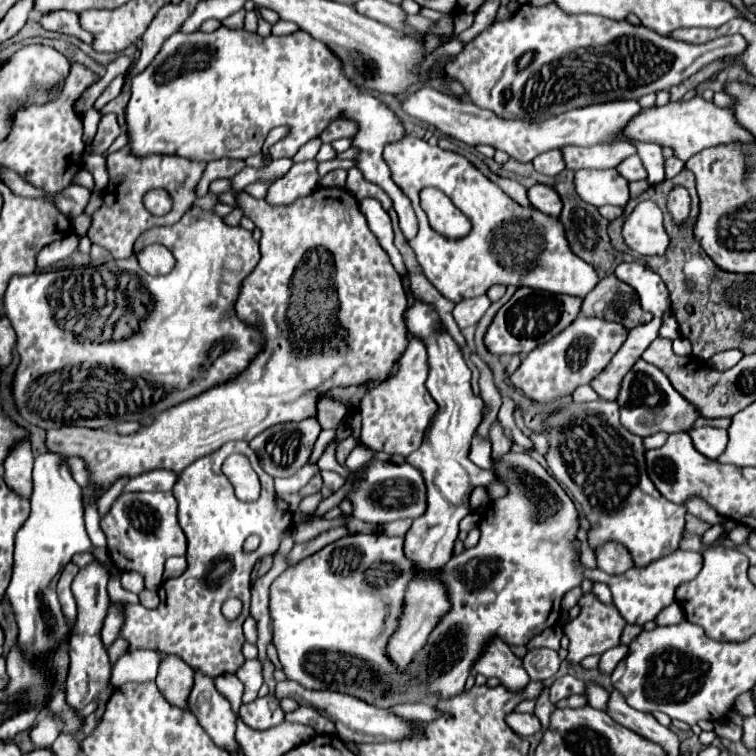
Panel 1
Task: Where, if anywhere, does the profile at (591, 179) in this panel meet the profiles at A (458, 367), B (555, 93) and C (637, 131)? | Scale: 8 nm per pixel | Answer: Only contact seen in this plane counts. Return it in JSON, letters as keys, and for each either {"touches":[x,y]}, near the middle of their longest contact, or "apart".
{"A":"apart","B":"apart","C":"apart"}

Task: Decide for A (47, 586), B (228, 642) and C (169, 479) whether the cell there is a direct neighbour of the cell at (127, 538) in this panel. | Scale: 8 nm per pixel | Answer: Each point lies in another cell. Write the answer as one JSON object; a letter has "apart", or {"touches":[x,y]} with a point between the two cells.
{"A":{"touches":[109,554]},"B":{"touches":[179,522]},"C":{"touches":[146,491]}}

